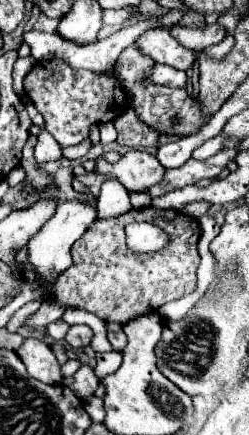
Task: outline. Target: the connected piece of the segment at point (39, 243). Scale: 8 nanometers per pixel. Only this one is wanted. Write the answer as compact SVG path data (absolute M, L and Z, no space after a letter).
M79 198L79 200L67 200L67 202L61 202L57 206L57 212L55 216L51 218L51 222L47 222L47 226L43 226L43 230L29 240L29 262L35 266L35 270L41 274L41 278L47 282L47 280L55 280L63 270L67 270L71 266L71 246L73 242L85 234L85 230L97 220L97 208L85 200L85 198Z

